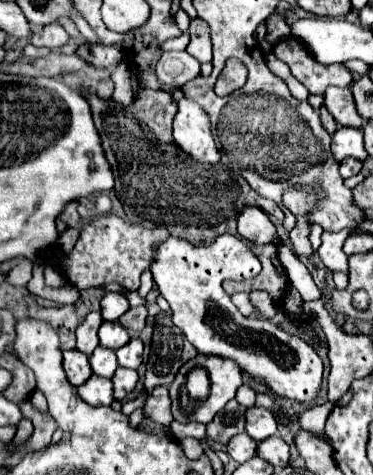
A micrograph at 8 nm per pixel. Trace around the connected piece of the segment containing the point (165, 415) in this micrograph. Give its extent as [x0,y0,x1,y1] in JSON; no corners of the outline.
[144,387,174,427]

